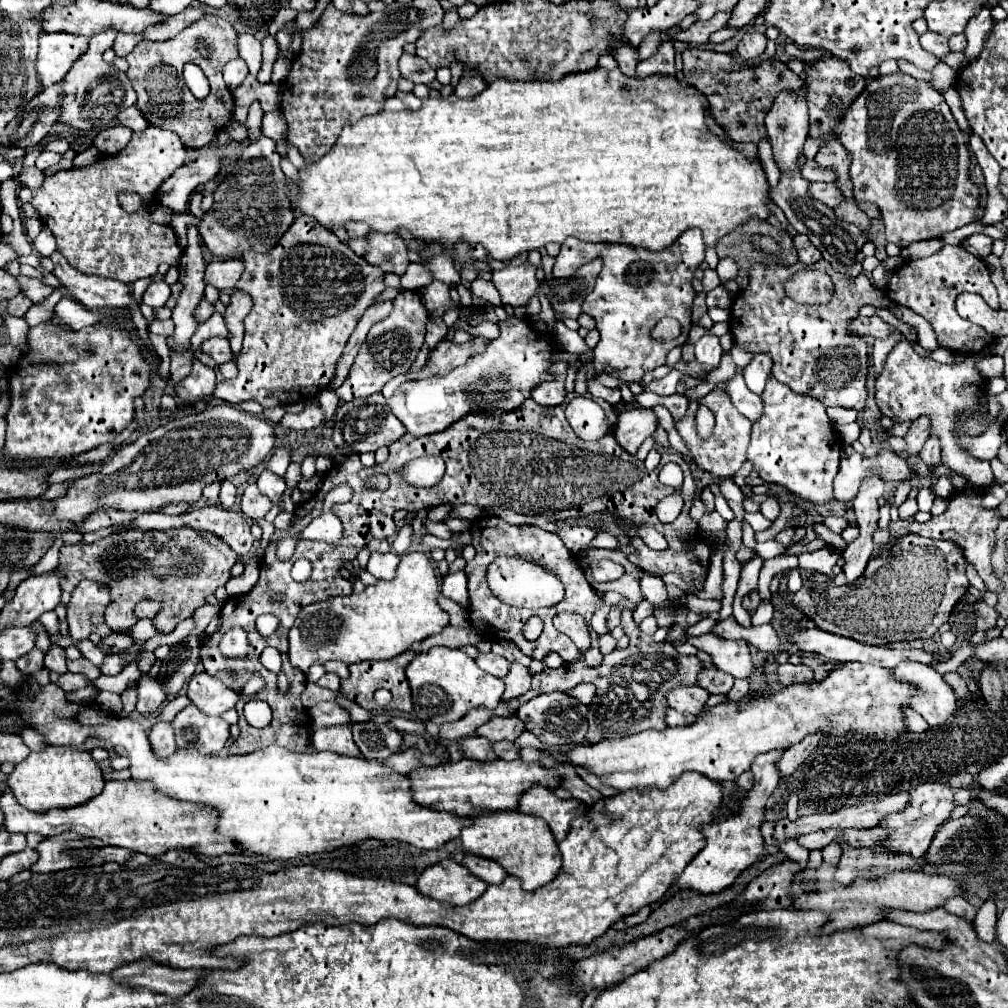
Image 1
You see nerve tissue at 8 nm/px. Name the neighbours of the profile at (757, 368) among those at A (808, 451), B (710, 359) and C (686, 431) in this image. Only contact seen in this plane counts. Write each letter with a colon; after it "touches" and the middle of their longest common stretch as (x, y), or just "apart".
A: touches (765, 384)
B: apart
C: apart

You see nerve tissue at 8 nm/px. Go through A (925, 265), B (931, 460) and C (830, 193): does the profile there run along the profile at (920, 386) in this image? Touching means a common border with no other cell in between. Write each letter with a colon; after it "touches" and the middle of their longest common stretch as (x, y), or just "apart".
A: touches (973, 354)
B: touches (939, 446)
C: apart

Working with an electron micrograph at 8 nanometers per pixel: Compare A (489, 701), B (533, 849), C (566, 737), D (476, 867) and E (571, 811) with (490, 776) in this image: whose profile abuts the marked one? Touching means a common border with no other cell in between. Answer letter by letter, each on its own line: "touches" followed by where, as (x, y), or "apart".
A: apart
B: touches (493, 810)
C: apart
D: apart
E: touches (529, 788)

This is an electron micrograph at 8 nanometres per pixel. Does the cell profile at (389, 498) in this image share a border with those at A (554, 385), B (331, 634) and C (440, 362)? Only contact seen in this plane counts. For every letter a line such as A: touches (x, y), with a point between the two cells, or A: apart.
A: touches (542, 405)
B: touches (294, 623)
C: apart

